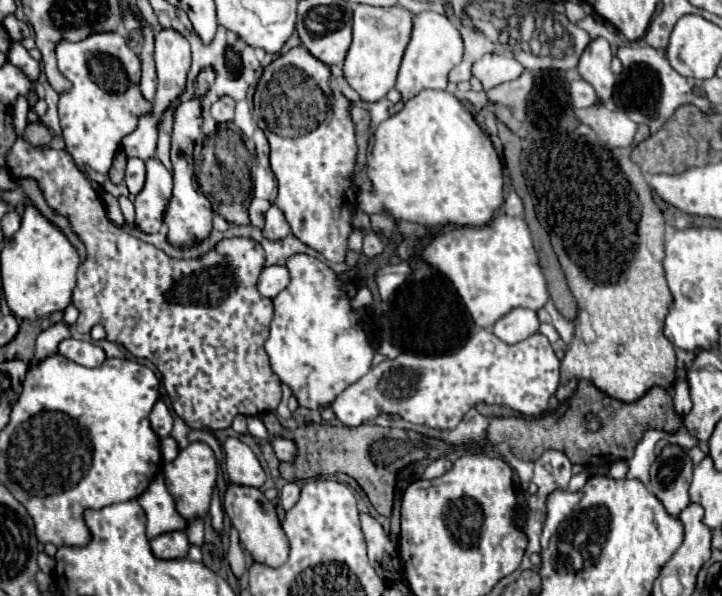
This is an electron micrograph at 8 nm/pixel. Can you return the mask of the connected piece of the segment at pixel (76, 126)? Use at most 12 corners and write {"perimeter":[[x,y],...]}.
{"perimeter":[[124,36],[62,40],[66,150],[108,174],[152,108]]}

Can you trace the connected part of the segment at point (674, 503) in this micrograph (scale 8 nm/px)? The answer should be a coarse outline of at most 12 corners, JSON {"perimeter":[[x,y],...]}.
{"perimeter":[[668,444],[648,490],[678,516],[688,504],[692,458]]}

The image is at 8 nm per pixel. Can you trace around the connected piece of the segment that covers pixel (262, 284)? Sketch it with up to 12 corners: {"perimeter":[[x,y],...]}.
{"perimeter":[[284,266],[262,270],[256,288],[262,296],[276,298],[288,286]]}

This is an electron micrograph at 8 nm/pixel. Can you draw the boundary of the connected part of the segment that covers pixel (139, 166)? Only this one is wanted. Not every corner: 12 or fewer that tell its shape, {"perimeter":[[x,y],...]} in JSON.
{"perimeter":[[128,158],[126,186],[130,194],[144,188],[146,168],[140,158]]}

